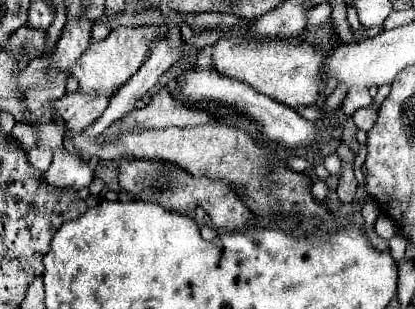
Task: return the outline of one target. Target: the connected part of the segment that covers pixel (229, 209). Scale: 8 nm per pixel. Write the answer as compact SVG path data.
M122 160L118 180L120 180L122 190L136 196L136 200L160 204L162 208L166 208L170 212L188 216L194 212L196 206L202 206L208 212L208 216L212 218L214 228L218 228L218 230L228 230L228 232L238 230L252 218L252 212L236 196L234 186L220 182L220 180L214 182L208 178L194 178L188 172L184 172L182 168L176 168L174 164L154 162L154 160Z

